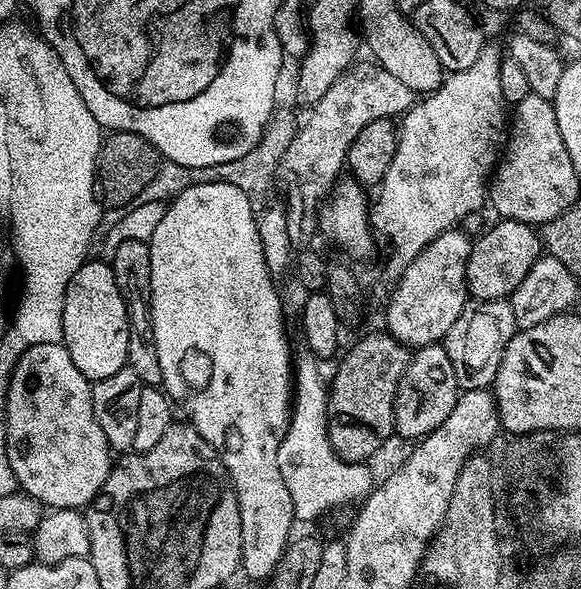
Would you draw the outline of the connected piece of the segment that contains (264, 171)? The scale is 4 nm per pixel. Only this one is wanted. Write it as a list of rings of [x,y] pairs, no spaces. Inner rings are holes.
[[[280,98],[276,102],[276,106],[272,108],[271,114],[268,115],[267,123],[260,132],[258,143],[243,157],[224,159],[219,165],[207,166],[183,166],[167,160],[160,162],[160,167],[159,164],[157,167],[157,187],[159,183],[161,202],[170,202],[185,189],[191,188],[193,184],[229,184],[241,189],[249,197],[249,207],[256,213],[263,211],[269,202],[267,193],[271,187],[273,175],[275,173],[276,176],[285,151],[301,126],[301,117],[293,111],[294,107],[297,107],[294,98]]]

